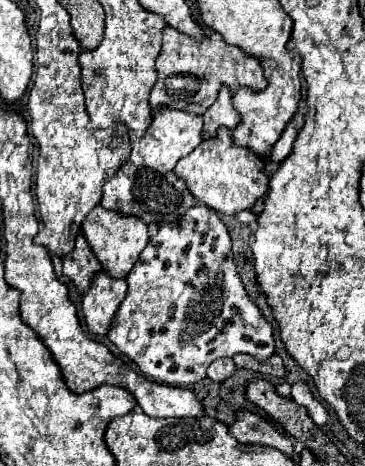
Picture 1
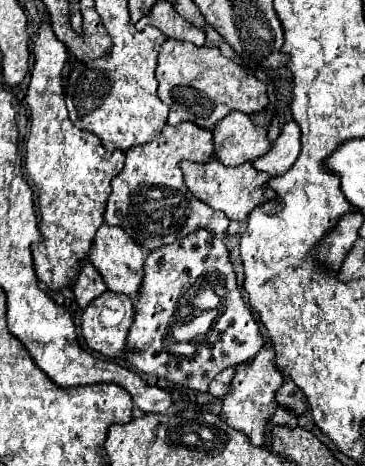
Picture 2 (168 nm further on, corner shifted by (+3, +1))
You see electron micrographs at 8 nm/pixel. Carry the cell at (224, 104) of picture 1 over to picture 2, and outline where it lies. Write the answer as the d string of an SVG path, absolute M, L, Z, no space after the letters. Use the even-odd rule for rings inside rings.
M233 110L233 114L223 118L223 122L217 122L217 130L213 130L213 146L215 146L215 156L225 166L239 166L243 162L255 162L259 156L263 156L271 148L267 140L267 128L255 126L249 120L249 116L241 114L239 110Z

